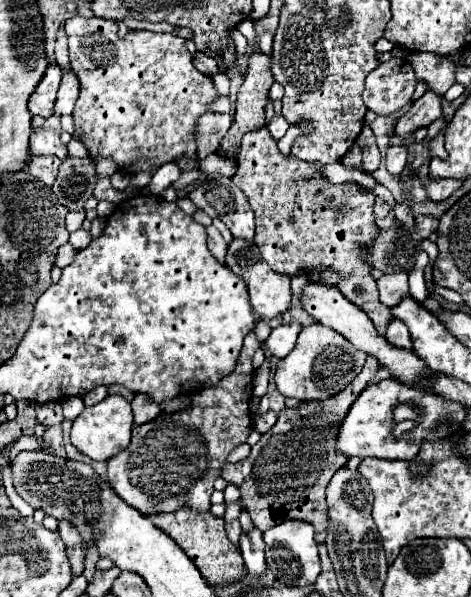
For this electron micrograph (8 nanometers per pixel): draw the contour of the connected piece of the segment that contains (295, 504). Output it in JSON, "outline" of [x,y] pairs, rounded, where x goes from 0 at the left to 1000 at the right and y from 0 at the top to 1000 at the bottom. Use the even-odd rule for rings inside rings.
{"outline":[[[786,595],[756,635],[709,665],[688,672],[645,672],[624,685],[599,685],[586,712],[552,732],[531,762],[501,779],[480,779],[493,782],[476,786],[484,796],[480,802],[510,816],[514,839],[535,866],[539,883],[565,889],[603,869],[654,873],[667,879],[671,893],[696,883],[688,822],[705,796],[739,776],[739,765],[713,759],[713,719],[722,719],[722,705],[730,705],[747,672],[756,672],[756,665],[777,652],[803,618],[807,608]]]}

